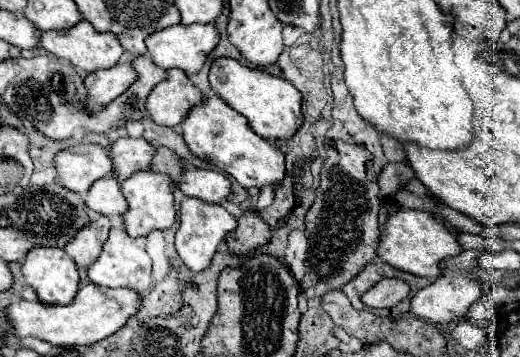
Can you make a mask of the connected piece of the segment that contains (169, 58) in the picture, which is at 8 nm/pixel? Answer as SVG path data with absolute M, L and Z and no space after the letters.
M176 24L176 26L170 26L166 30L158 30L146 38L148 54L156 66L160 66L164 70L180 68L186 74L200 72L208 54L218 46L218 42L220 42L220 34L218 34L214 24L192 24L192 26Z

